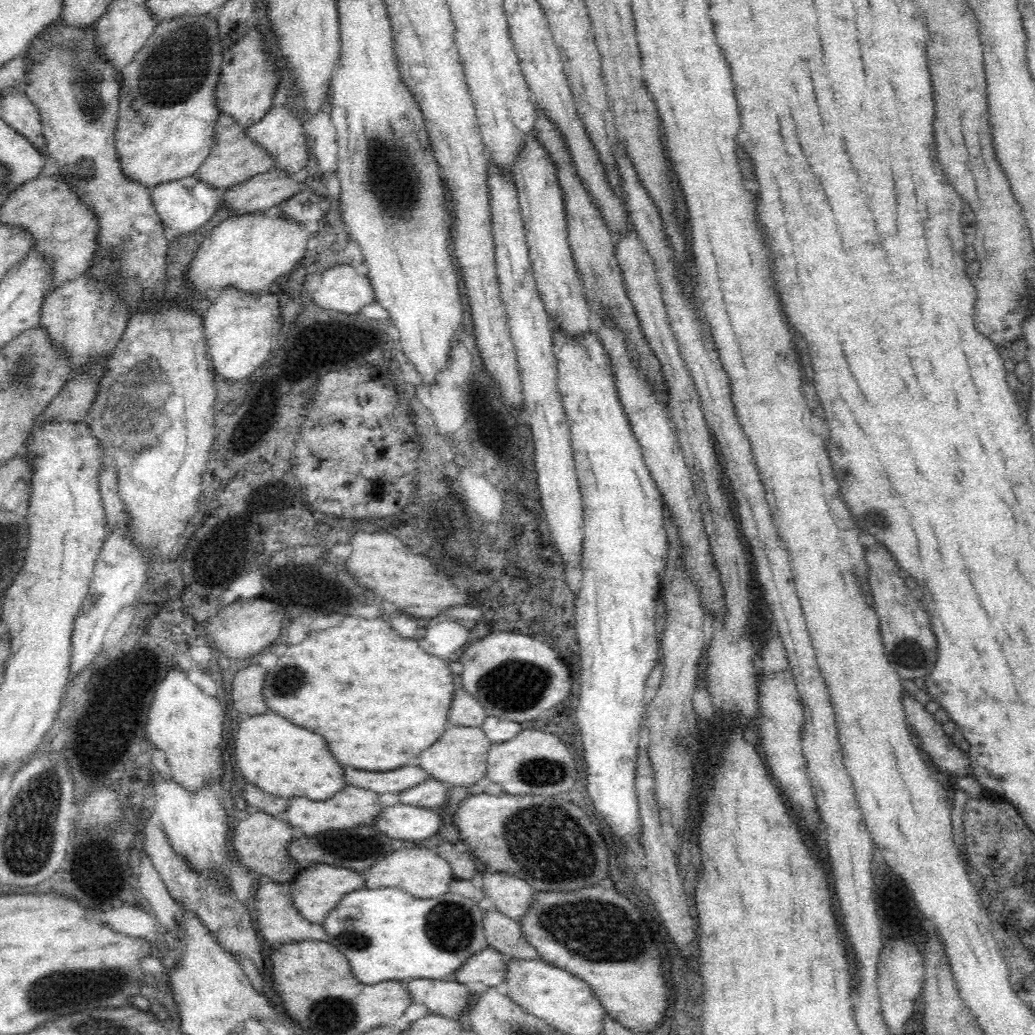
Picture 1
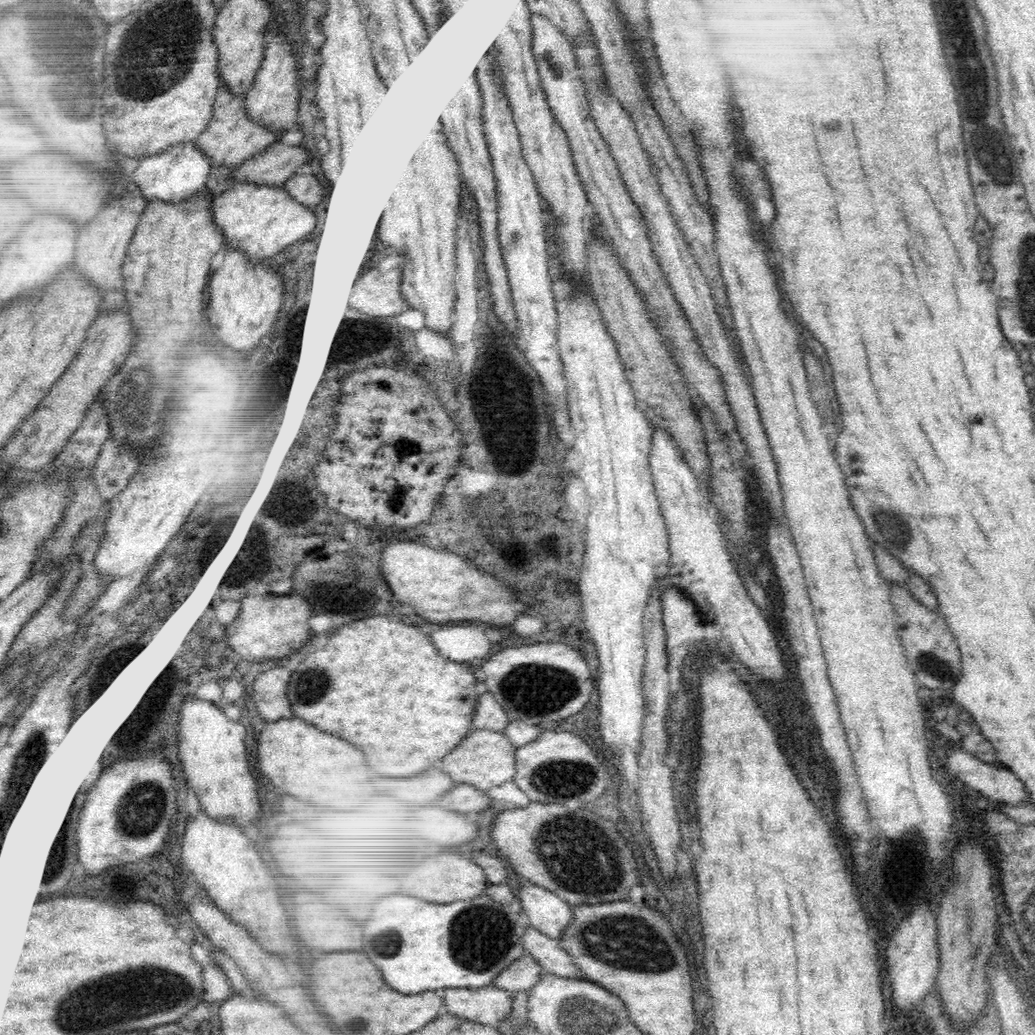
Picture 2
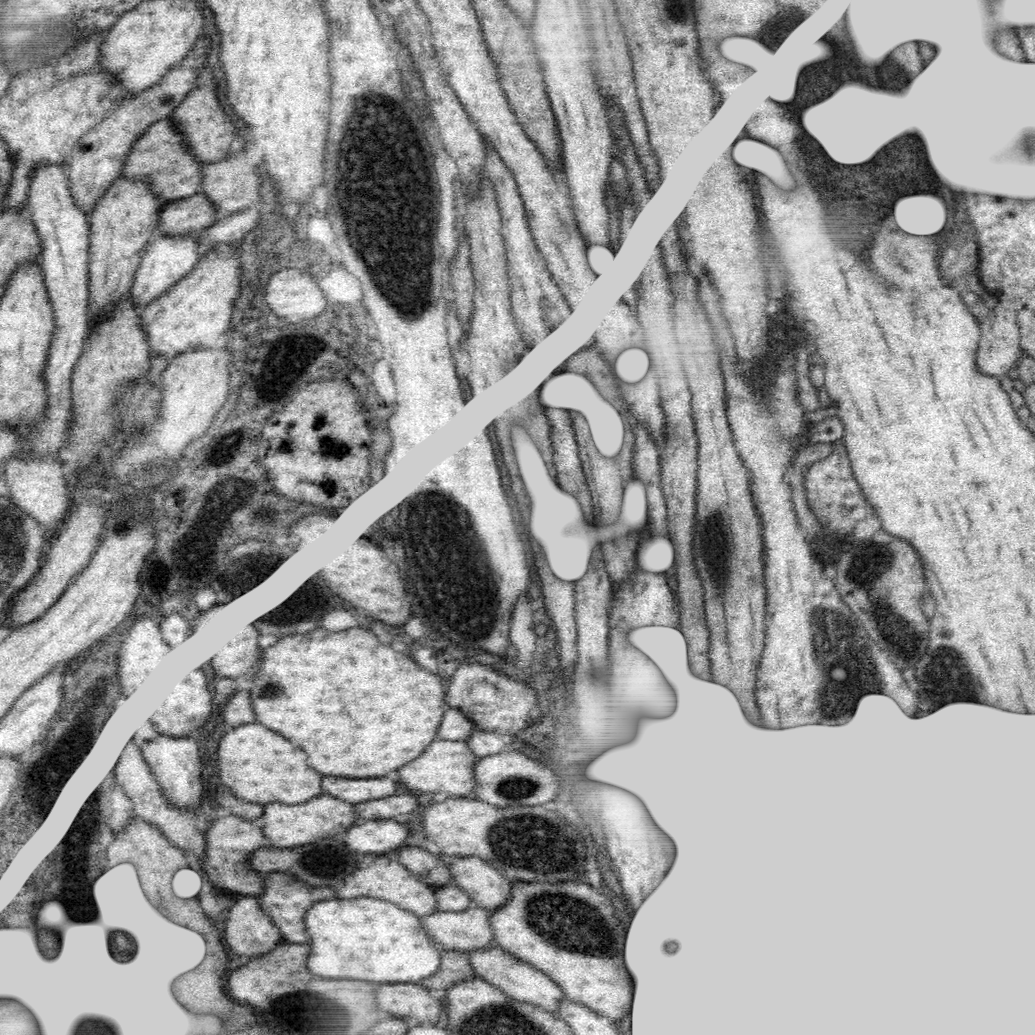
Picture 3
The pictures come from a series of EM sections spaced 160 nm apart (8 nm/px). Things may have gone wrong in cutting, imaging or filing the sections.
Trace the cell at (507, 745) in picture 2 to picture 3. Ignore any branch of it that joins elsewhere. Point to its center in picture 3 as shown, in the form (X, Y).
(445, 767)

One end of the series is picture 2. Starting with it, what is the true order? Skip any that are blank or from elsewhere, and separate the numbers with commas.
2, 1, 3

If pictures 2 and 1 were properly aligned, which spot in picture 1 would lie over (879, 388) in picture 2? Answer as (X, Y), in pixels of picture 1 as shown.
(864, 380)

